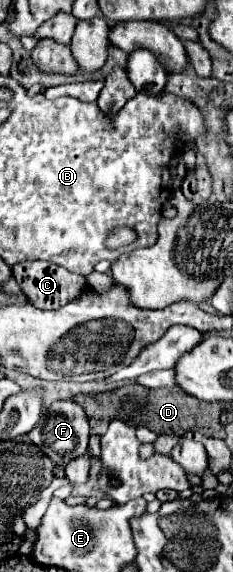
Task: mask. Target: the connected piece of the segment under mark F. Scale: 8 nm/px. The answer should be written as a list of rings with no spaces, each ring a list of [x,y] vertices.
[[[55,401],[39,419],[39,423],[29,431],[29,439],[55,463],[55,465],[67,465],[71,459],[87,453],[87,441],[89,441],[89,421],[81,405],[75,401]]]

